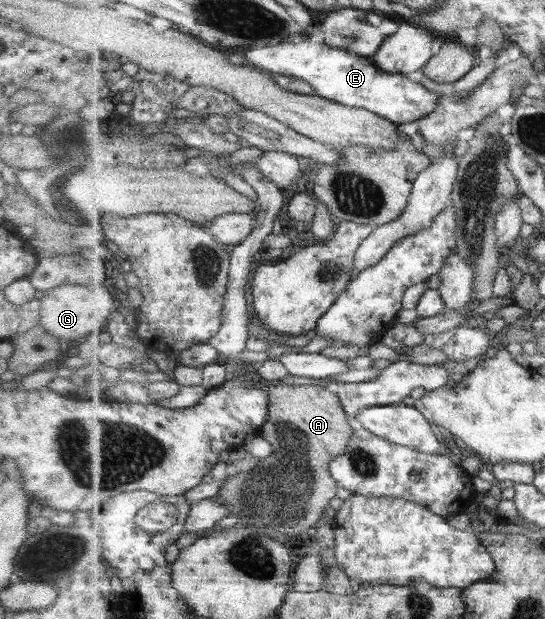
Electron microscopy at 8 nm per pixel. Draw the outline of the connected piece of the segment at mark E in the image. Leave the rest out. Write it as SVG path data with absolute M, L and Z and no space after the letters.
M307 37L299 41L282 42L276 46L260 45L249 48L245 52L245 58L249 65L258 69L305 80L312 85L315 94L322 98L333 100L351 108L362 108L369 112L374 112L398 124L419 121L432 114L432 112L436 112L436 108L440 108L440 102L442 102L443 98L443 96L437 96L429 89L424 88L422 84L419 84L416 76L384 72L384 70L375 65L375 61L371 57L358 56L356 53L348 52L347 49L330 48L327 42L323 44L316 43L310 41Z

